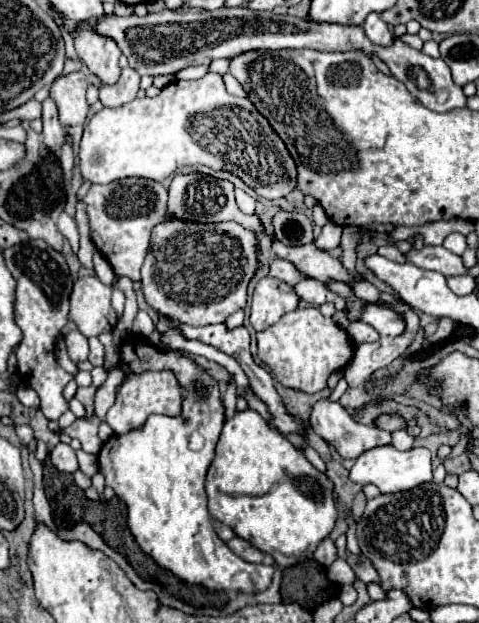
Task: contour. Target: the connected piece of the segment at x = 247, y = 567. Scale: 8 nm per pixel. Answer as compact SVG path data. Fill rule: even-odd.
M131 337L119 345L119 369L125 377L131 373L145 373L145 371L163 371L171 369L175 377L179 377L179 387L183 389L183 409L179 417L167 417L167 415L151 415L147 417L145 425L139 429L133 429L125 435L113 435L109 441L103 443L99 451L99 469L105 475L105 485L113 487L117 497L125 501L127 505L127 525L139 543L139 547L151 555L163 569L169 569L179 579L187 583L197 583L213 591L263 591L271 583L273 567L263 563L249 563L237 557L225 541L221 541L213 529L211 515L207 513L207 495L205 495L205 473L213 461L213 451L219 439L219 433L225 423L225 405L221 399L221 387L219 381L213 379L201 365L197 365L193 359L183 355L181 351L161 349L157 345L151 345L143 337ZM125 349L133 349L133 359L125 363Z

